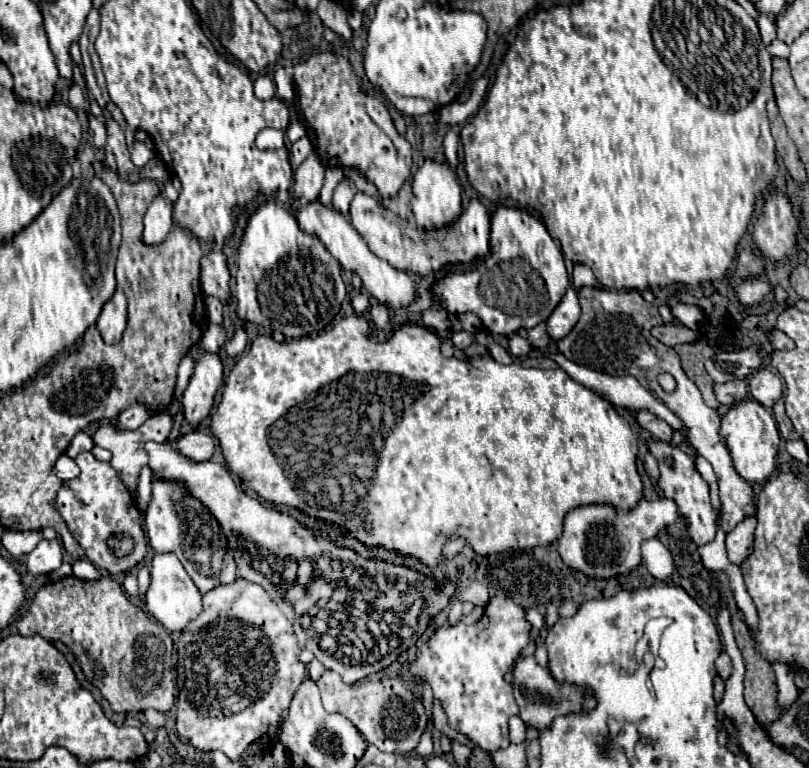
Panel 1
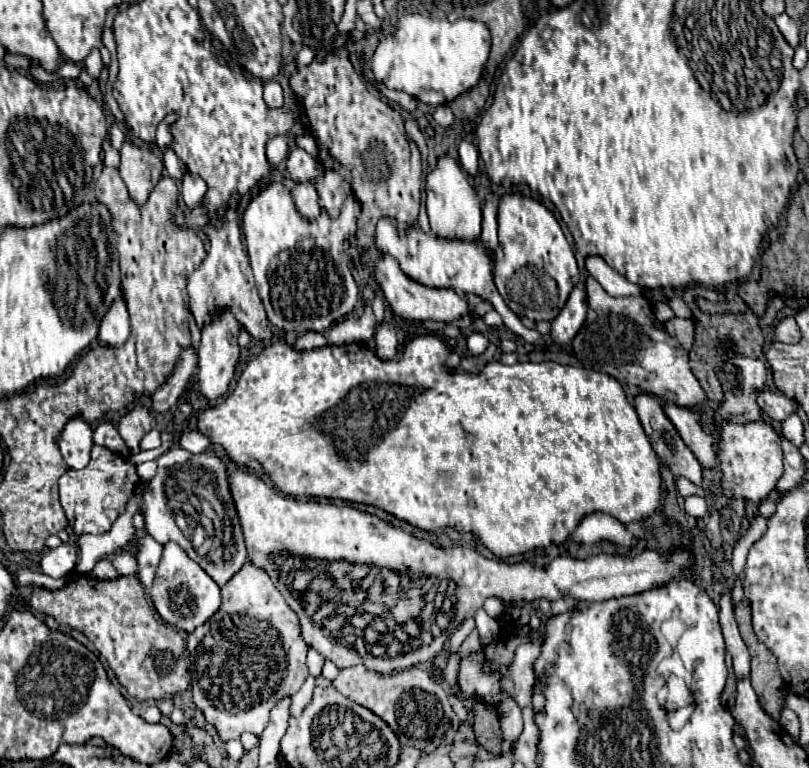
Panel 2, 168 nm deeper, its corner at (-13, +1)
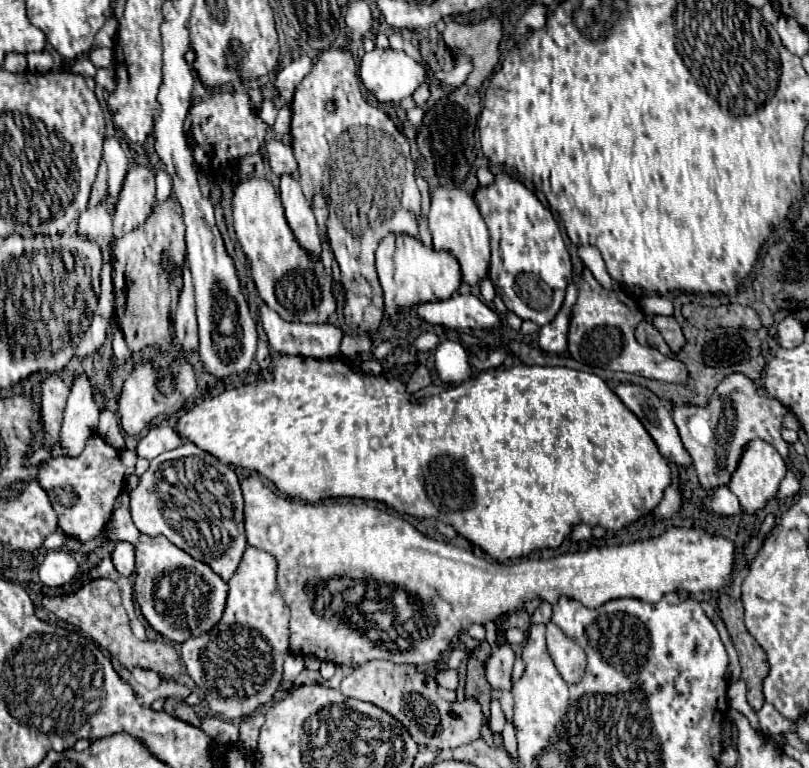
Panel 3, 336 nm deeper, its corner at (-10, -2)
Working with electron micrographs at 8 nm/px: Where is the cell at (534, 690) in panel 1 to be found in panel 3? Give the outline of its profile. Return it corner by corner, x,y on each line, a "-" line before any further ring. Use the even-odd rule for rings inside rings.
503,644
493,650
493,654
485,666
485,674
487,674
487,680
493,686
493,690
499,690
499,692
511,690
515,658
517,656
515,656
511,644

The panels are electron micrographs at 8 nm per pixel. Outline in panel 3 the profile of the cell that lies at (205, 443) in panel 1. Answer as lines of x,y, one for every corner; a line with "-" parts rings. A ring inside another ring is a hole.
157,426
151,428
147,432
147,436
141,438
139,446
137,446
137,456
145,458
145,460
153,460
155,456
167,452
167,450
175,450
183,446
183,438
179,436
179,432
171,426

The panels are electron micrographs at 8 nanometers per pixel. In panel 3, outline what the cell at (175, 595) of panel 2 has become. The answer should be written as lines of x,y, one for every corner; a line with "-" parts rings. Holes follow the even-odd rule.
143,534
135,546
135,554
135,598
155,632
173,642
185,642
191,636
205,634
219,622
225,608
227,584
207,564
195,562
163,536
147,538

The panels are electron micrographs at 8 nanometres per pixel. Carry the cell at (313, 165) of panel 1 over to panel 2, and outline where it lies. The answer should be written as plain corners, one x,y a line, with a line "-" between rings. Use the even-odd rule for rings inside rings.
300,183
292,189
292,199
306,221
314,221
320,215
320,205
318,205
318,193
310,183

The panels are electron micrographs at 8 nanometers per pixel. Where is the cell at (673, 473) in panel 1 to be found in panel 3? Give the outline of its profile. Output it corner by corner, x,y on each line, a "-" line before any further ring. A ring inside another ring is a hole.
617,384
615,394
641,420
645,430
655,440
659,452
669,462
687,470
691,466
691,456
685,450
673,424
673,418
669,410
661,404
661,400
651,390
635,384

